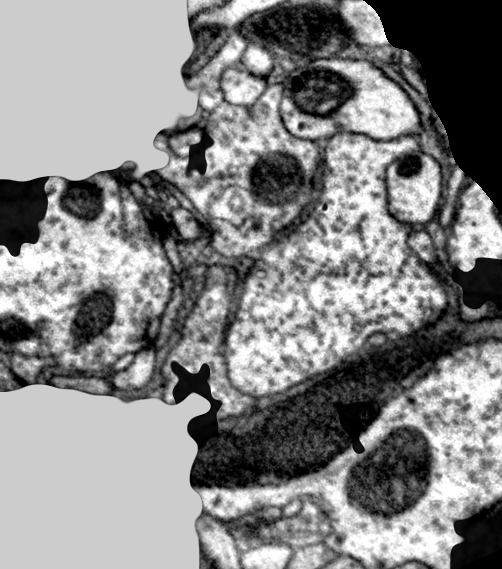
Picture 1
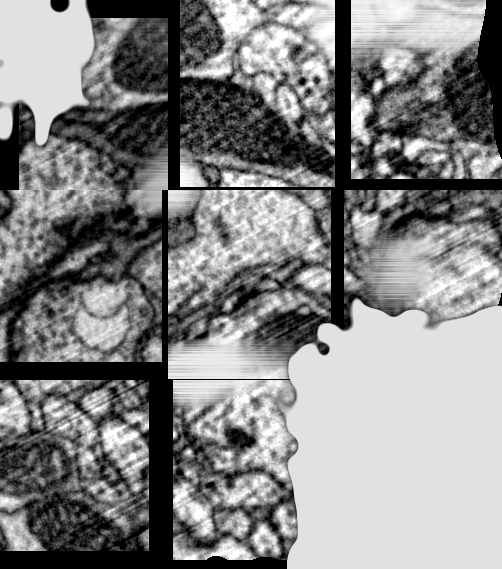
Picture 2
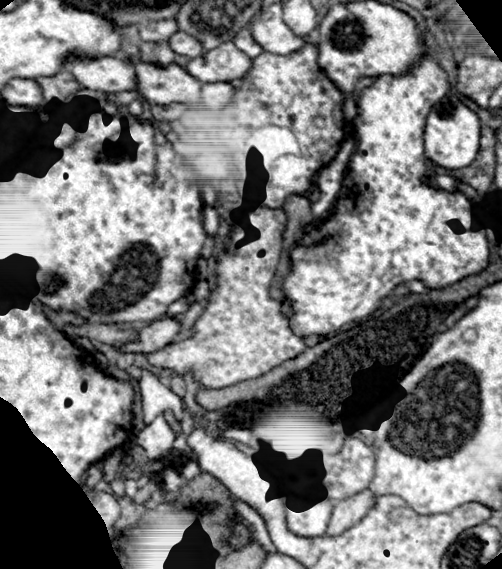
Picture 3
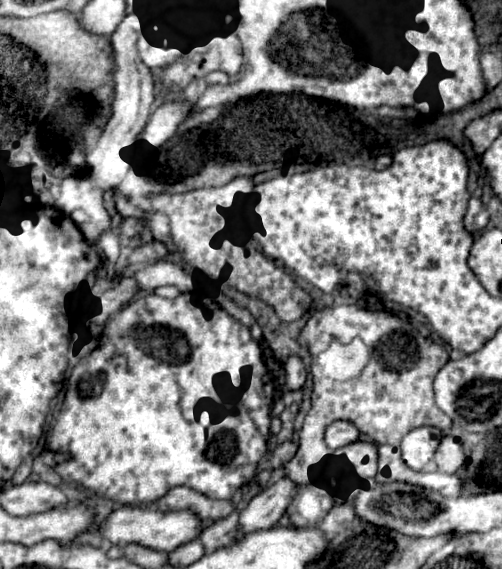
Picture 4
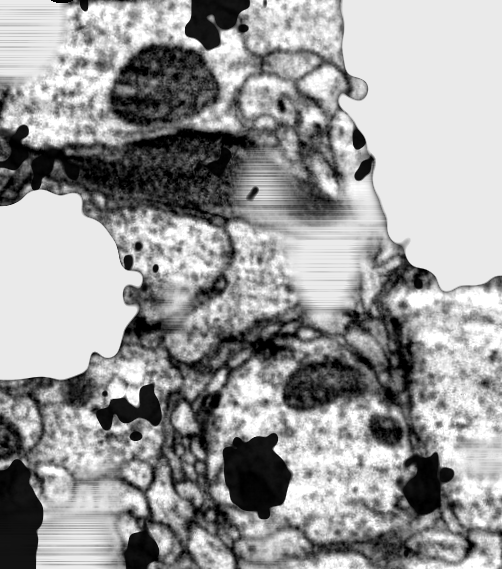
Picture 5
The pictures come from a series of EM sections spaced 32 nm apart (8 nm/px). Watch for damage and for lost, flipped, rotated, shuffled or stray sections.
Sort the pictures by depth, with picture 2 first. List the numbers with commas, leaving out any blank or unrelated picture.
2, 3, 5, 4, 1

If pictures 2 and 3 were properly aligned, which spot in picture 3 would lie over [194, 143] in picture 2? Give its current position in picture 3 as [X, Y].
[342, 349]

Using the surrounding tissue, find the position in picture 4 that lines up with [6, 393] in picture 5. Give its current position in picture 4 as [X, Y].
[470, 357]

